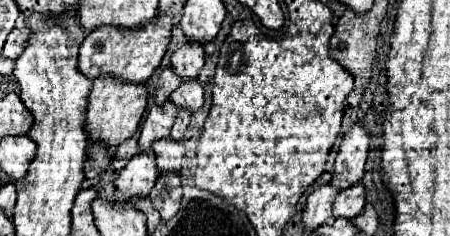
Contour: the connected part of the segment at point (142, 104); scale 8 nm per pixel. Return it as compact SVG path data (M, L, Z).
M98 77L94 79L92 91L88 95L86 105L86 123L84 131L88 137L88 143L100 143L108 151L116 151L126 139L134 135L138 129L138 123L146 111L146 97L148 97L148 85L146 83L122 83L114 77Z

